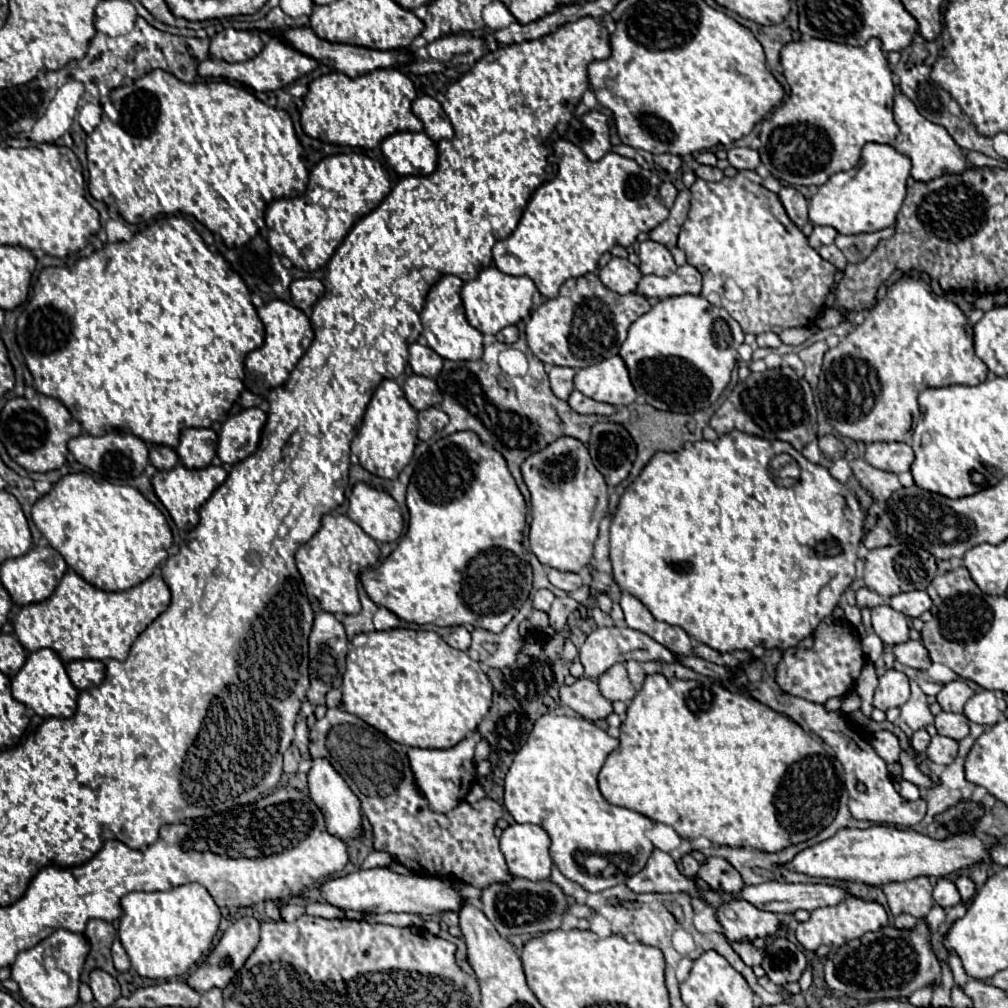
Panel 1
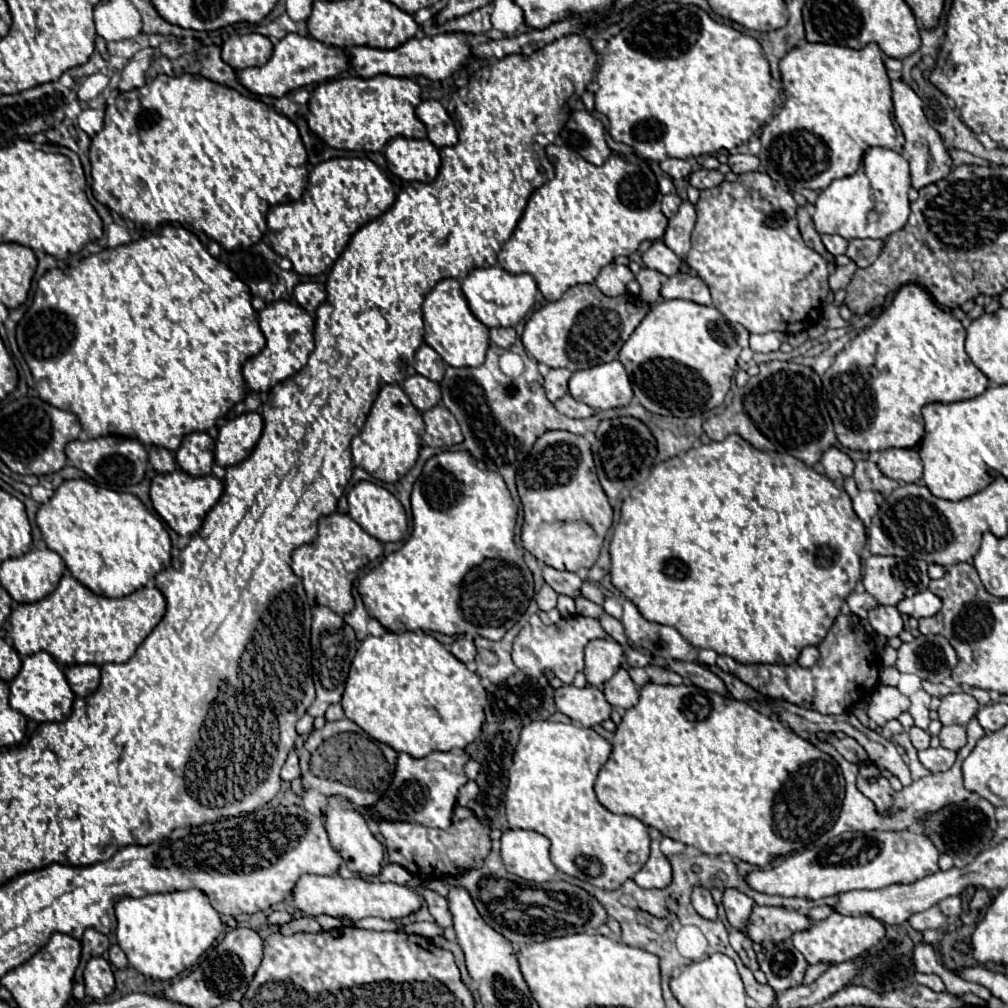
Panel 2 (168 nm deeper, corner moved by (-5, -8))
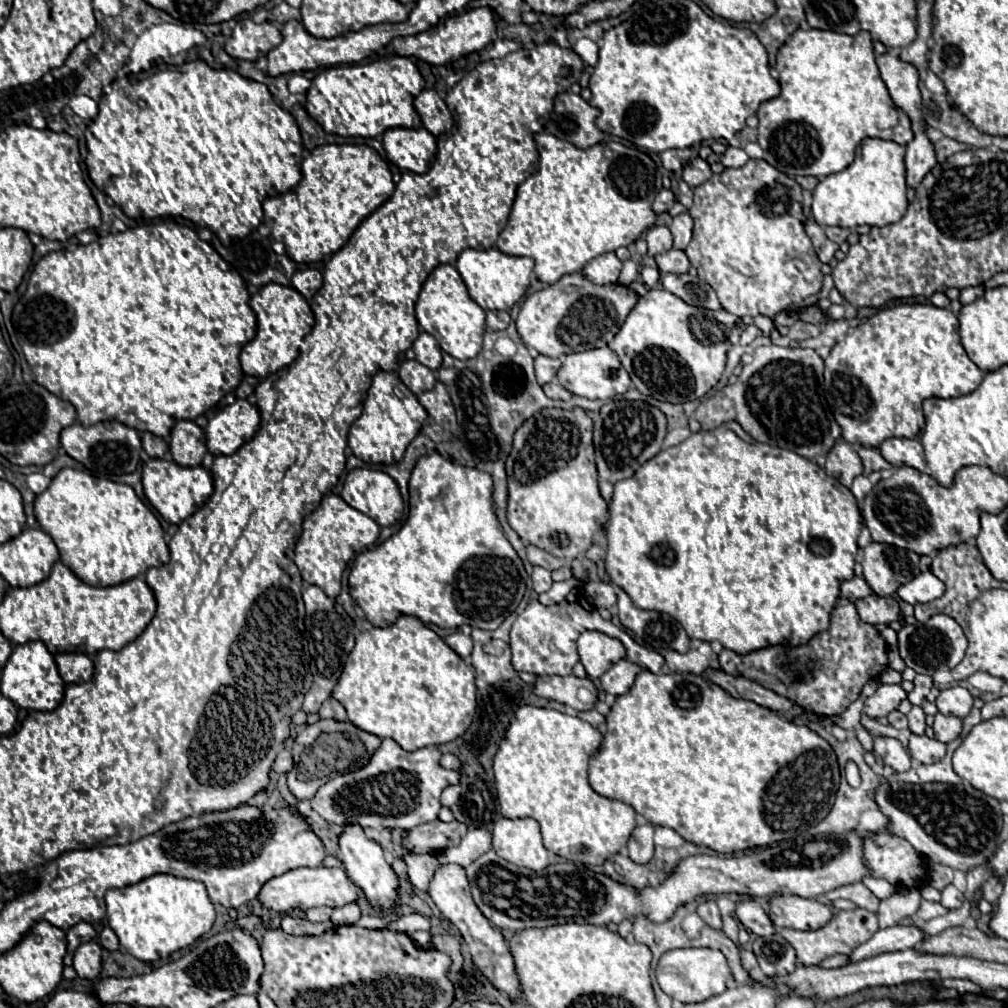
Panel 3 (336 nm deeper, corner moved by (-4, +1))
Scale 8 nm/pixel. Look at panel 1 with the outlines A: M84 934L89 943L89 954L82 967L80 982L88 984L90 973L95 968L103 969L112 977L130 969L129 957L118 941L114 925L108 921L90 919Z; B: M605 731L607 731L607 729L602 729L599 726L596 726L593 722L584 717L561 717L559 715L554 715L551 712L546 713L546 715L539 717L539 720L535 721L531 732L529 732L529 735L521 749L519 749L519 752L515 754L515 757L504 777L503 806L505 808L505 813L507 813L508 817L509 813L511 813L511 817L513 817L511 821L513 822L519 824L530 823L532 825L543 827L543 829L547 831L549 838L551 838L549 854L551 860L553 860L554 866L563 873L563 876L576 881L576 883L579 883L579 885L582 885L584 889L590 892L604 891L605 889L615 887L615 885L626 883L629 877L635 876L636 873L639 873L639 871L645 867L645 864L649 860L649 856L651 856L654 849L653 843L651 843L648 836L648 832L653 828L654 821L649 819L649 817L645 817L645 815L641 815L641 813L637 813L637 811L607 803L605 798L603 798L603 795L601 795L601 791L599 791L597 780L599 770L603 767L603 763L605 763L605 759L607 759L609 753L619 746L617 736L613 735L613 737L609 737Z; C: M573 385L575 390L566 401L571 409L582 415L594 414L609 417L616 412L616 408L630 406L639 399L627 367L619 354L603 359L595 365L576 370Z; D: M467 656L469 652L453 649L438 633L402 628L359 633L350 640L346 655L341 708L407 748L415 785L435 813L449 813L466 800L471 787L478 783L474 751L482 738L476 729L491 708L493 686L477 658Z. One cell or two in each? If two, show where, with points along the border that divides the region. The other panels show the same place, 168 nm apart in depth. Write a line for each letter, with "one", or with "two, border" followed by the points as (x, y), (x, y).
A: two, border (117, 938), (109, 945), (111, 960), (117, 972)
B: one
C: two, border (575, 390), (577, 389), (586, 396), (613, 404), (616, 407)
D: two, border (475, 730), (470, 731), (461, 740), (446, 748), (407, 748)

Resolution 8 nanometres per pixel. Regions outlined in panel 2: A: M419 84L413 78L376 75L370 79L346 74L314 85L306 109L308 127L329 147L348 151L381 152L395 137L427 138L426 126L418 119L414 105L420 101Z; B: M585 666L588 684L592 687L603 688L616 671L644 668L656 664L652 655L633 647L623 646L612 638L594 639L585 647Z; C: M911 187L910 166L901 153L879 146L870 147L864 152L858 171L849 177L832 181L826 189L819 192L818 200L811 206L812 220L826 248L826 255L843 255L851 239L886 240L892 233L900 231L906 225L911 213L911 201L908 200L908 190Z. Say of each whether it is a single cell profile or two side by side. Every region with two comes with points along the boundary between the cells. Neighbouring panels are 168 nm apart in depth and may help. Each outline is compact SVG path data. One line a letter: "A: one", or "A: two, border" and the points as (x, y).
A: one
B: one
C: two, border (820, 235), (822, 233), (837, 233), (848, 241)

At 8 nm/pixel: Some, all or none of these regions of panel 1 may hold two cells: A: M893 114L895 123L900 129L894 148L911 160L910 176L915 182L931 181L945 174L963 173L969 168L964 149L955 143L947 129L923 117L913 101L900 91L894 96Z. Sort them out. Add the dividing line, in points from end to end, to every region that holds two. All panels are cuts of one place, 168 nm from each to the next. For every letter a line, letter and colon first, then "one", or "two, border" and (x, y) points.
A: one

